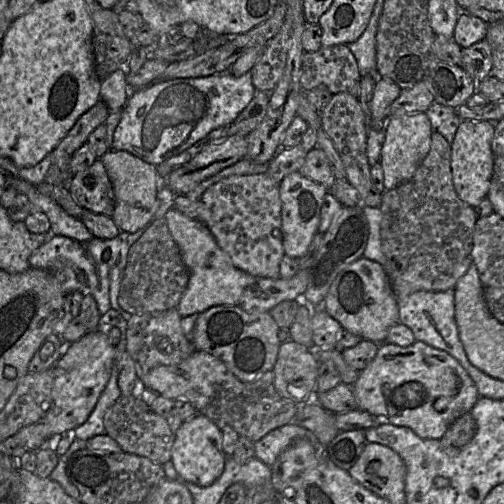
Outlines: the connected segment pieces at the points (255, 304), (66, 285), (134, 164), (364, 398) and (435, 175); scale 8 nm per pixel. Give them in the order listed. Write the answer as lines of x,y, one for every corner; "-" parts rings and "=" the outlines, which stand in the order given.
174,208
168,210
164,218
190,274
186,291
177,306
181,317
201,314
211,307
222,305
238,307
248,312
269,312
286,300
304,304
302,295
309,279
307,269
298,271
289,279
251,276
233,265
229,255
218,246
204,223
190,219
=
51,235
29,258
31,268
52,272
65,293
79,291
94,298
100,315
111,309
109,293
103,293
99,286
97,269
84,244
66,236
=
108,150
101,158
113,185
115,209
112,220
120,231
134,233
147,227
157,209
157,192
162,187
156,166
149,164
127,151
=
421,341
408,347
379,344
376,356
351,387
357,410
408,427
423,439
441,439
450,424
470,412
480,397
475,382
458,360
=
433,131
430,150
413,177
383,193
379,209
382,212
380,225
382,252
386,257
384,269
397,302
417,291
440,292
454,289
458,280
473,263
473,234
478,216
475,209
462,201
455,190
451,156
451,144
439,132

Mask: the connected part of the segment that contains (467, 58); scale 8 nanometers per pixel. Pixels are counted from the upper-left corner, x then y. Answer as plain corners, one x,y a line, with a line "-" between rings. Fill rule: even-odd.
482,40
468,48
462,48
461,65
468,75
479,84
491,75
492,50
488,41

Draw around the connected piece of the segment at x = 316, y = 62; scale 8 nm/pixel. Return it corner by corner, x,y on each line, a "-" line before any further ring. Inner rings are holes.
346,44
321,47
316,52
305,52
302,55
300,86
301,90
310,91
324,85
334,95
346,92
359,97
361,75
356,58

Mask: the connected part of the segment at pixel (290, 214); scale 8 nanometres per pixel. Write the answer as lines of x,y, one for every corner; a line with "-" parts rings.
299,171
288,174
279,184
281,200
281,233
284,254
292,259
305,255
312,239
318,232
321,206
329,190

